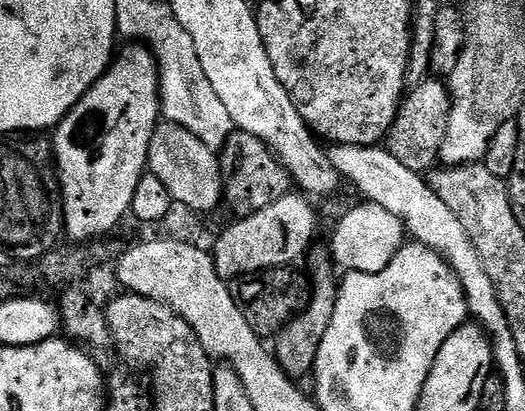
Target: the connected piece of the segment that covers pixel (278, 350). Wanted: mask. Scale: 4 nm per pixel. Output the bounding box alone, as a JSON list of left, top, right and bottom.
[274,247,338,378]

